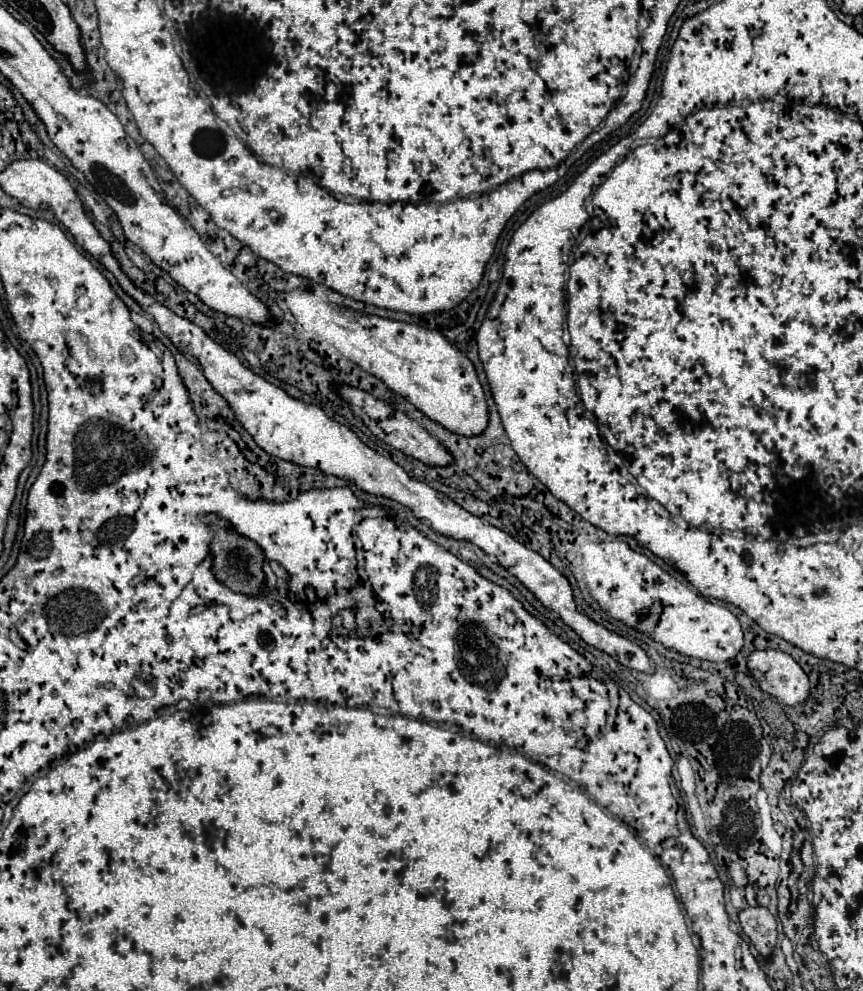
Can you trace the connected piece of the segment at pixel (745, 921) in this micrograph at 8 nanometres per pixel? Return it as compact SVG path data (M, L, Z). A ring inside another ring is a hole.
M754 906L746 908L740 912L740 926L744 934L752 940L760 956L768 958L776 946L776 918L764 908L764 906Z

